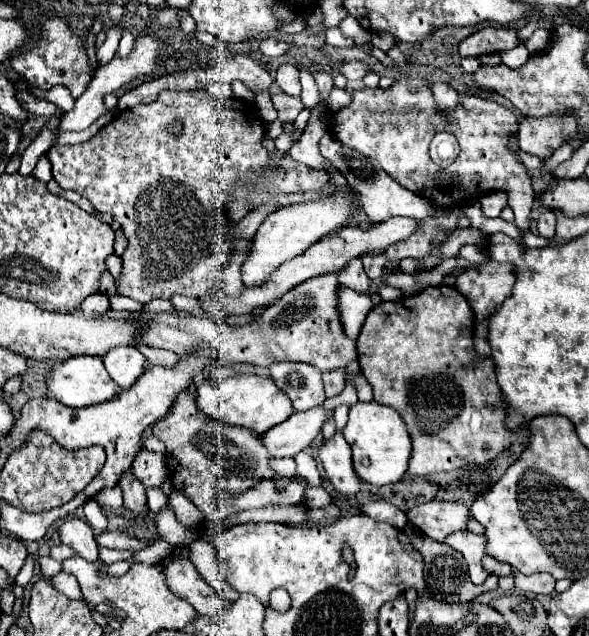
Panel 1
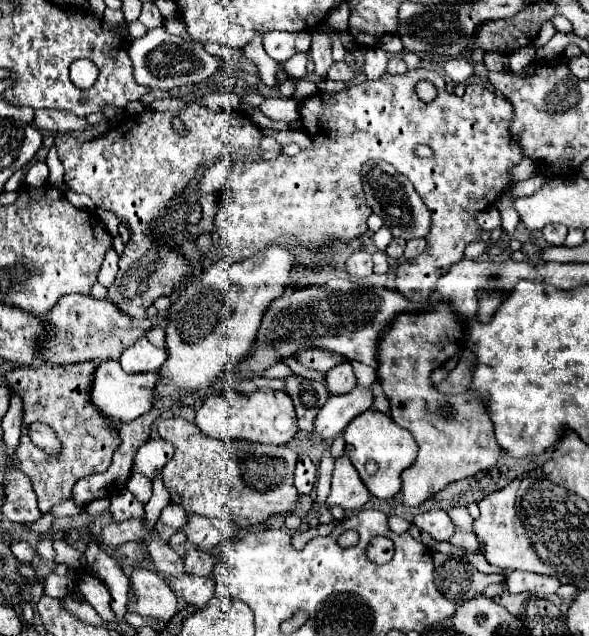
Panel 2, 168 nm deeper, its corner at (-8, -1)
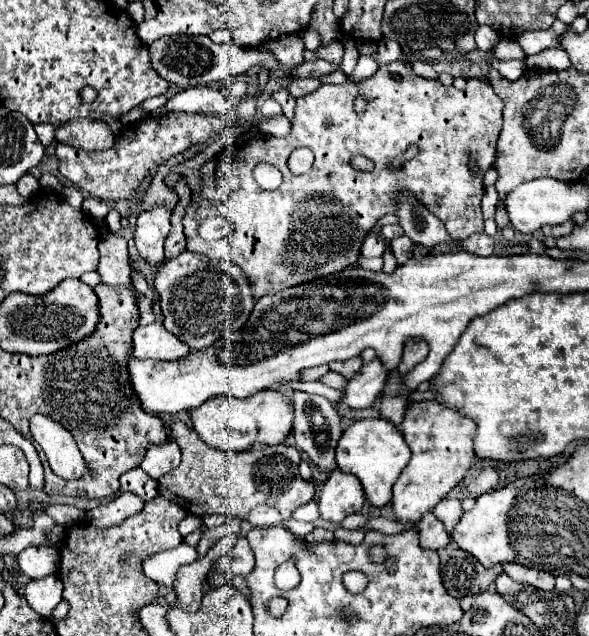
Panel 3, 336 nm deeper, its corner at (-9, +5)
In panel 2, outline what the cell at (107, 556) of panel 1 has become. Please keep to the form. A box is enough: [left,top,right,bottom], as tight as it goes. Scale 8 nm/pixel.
[163,574,215,608]

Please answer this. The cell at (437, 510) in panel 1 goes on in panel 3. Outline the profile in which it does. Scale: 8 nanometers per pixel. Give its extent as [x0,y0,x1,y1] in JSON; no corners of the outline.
[416,512,450,550]

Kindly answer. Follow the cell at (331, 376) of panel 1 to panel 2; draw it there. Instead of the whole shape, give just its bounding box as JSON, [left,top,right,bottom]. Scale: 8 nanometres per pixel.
[325,362,357,394]

